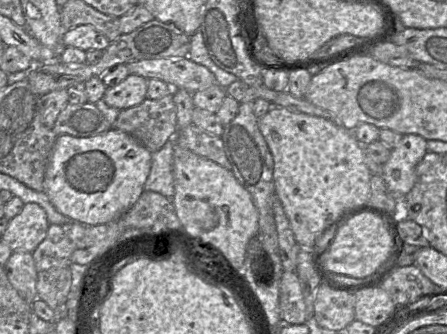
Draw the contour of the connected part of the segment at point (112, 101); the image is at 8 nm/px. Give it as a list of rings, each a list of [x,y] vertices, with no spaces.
[[[129,74],[118,85],[107,88],[102,99],[107,105],[119,110],[137,106],[147,98],[147,82],[148,79],[142,76]]]

